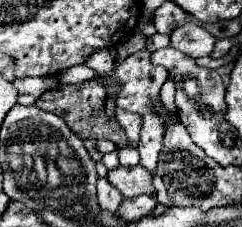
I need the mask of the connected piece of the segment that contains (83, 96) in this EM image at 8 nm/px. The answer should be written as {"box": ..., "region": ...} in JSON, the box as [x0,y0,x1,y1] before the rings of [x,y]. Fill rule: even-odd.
{"box":[38,80,128,148],"region":[[[86,80],[82,84],[72,84],[72,86],[58,86],[56,90],[44,92],[38,102],[38,108],[46,112],[54,112],[58,116],[66,118],[66,124],[70,124],[70,130],[80,136],[82,140],[94,138],[94,140],[112,140],[118,148],[128,146],[128,136],[124,128],[106,116],[106,88],[96,80]]]}

